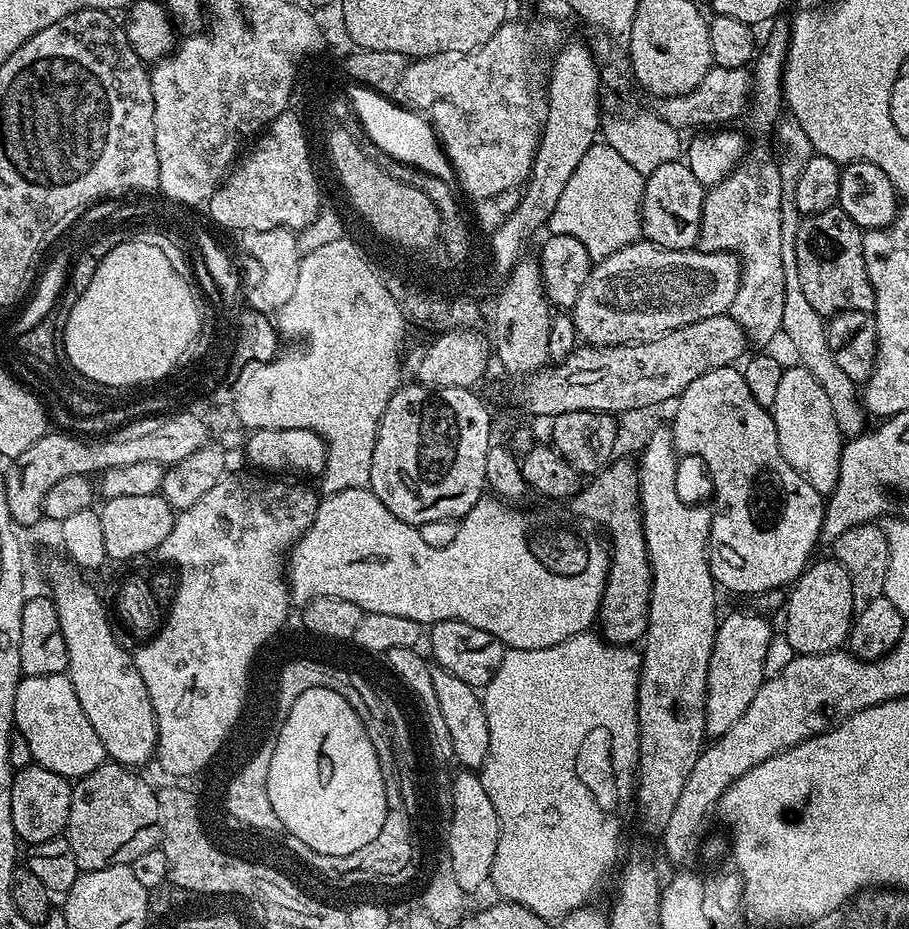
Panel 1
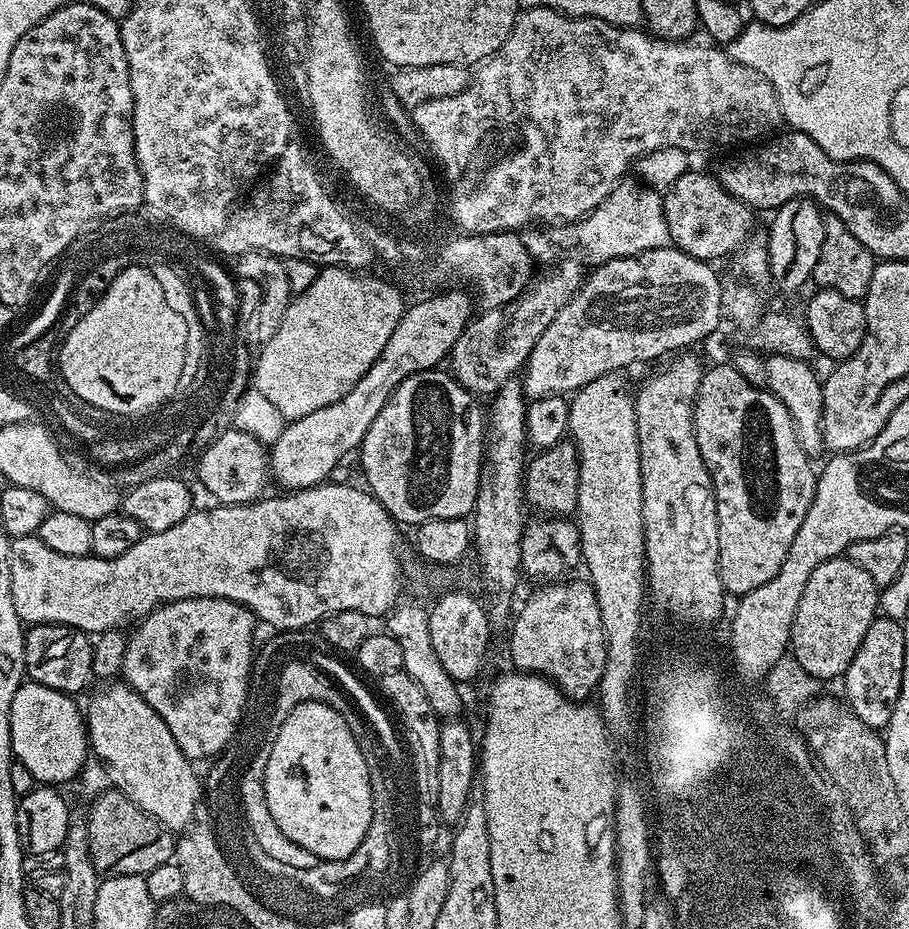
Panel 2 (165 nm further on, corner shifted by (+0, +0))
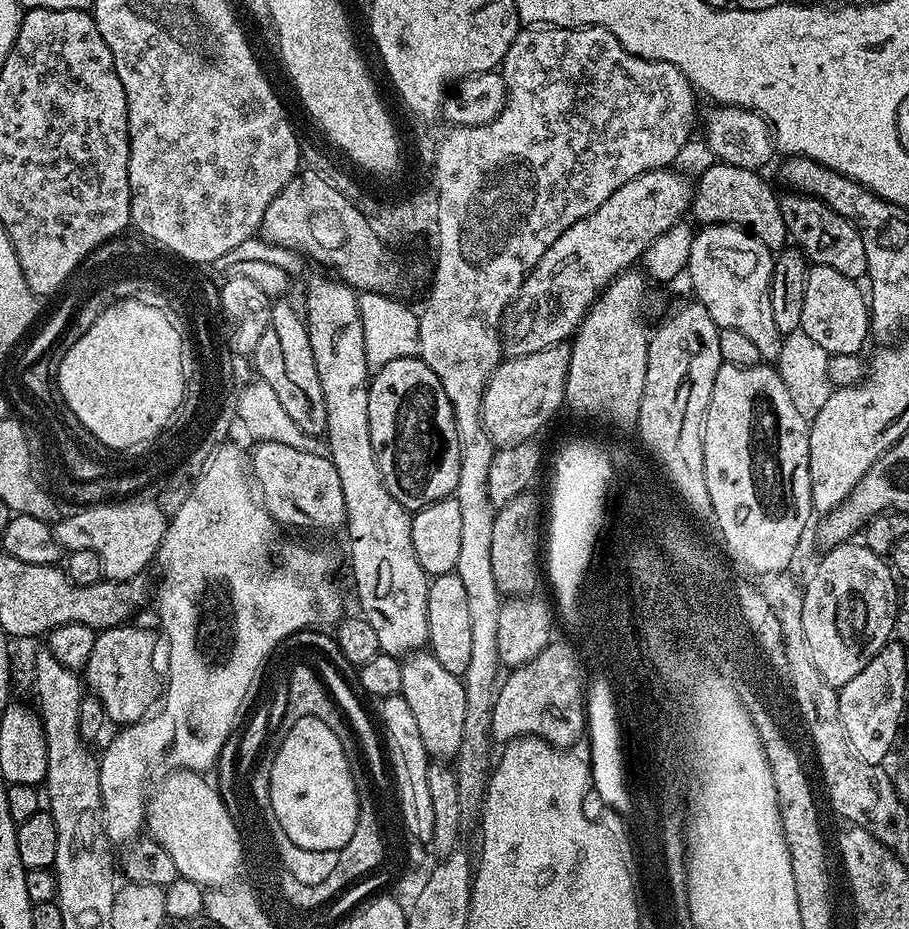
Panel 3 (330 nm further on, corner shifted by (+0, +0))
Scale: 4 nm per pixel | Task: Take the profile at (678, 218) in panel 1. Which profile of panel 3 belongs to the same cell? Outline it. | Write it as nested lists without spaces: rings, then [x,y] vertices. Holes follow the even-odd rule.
[[[714,162],[698,177],[694,184],[692,194],[692,206],[690,209],[691,219],[697,220],[697,225],[707,226],[710,224],[732,224],[736,228],[742,228],[751,236],[756,236],[767,248],[780,250],[789,243],[788,227],[782,218],[780,209],[780,196],[766,181],[763,180],[759,171],[751,172],[742,166],[722,164]]]

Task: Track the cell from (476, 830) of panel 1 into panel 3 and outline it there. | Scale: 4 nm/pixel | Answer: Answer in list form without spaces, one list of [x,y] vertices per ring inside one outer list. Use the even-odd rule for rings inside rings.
[[[428,650],[411,653],[401,663],[400,669],[402,678],[398,692],[406,698],[410,710],[414,710],[414,719],[422,733],[422,746],[426,746],[433,761],[455,761],[466,734],[466,690],[463,679],[450,674],[450,670],[446,670],[446,666],[442,666],[436,655]]]

